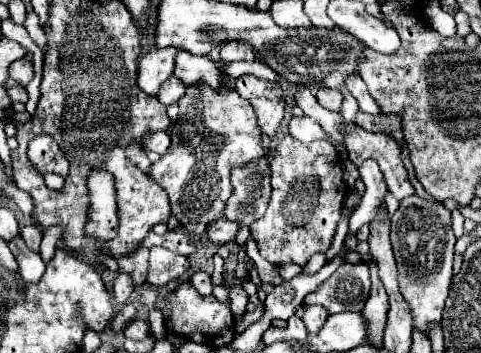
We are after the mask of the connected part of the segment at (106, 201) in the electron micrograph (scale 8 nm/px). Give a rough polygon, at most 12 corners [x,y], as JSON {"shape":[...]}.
{"shape":[[92,171],[86,235],[118,235],[114,178]]}

